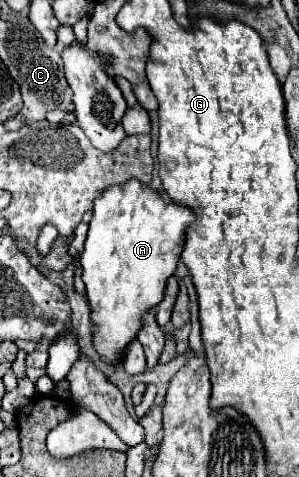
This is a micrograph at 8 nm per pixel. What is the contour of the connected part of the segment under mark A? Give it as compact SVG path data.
M136 179L106 187L104 193L94 201L90 229L80 263L82 279L86 283L86 299L92 311L90 317L94 323L94 347L104 361L116 363L122 359L124 347L136 339L142 315L162 301L166 281L176 271L180 253L184 249L186 231L194 221L196 215L192 215L190 207L164 199L164 195Z

